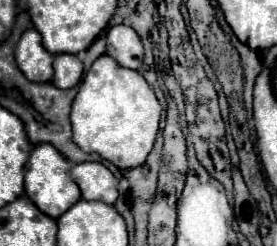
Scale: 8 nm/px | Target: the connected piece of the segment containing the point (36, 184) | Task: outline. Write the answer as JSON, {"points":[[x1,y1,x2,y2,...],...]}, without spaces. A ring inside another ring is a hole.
{"points":[[38,144,30,160,26,164,26,178,24,178,24,192,26,196,50,218,60,218,70,206,74,206,80,200,80,188,70,176,70,162,58,154,58,150,50,144]]}

